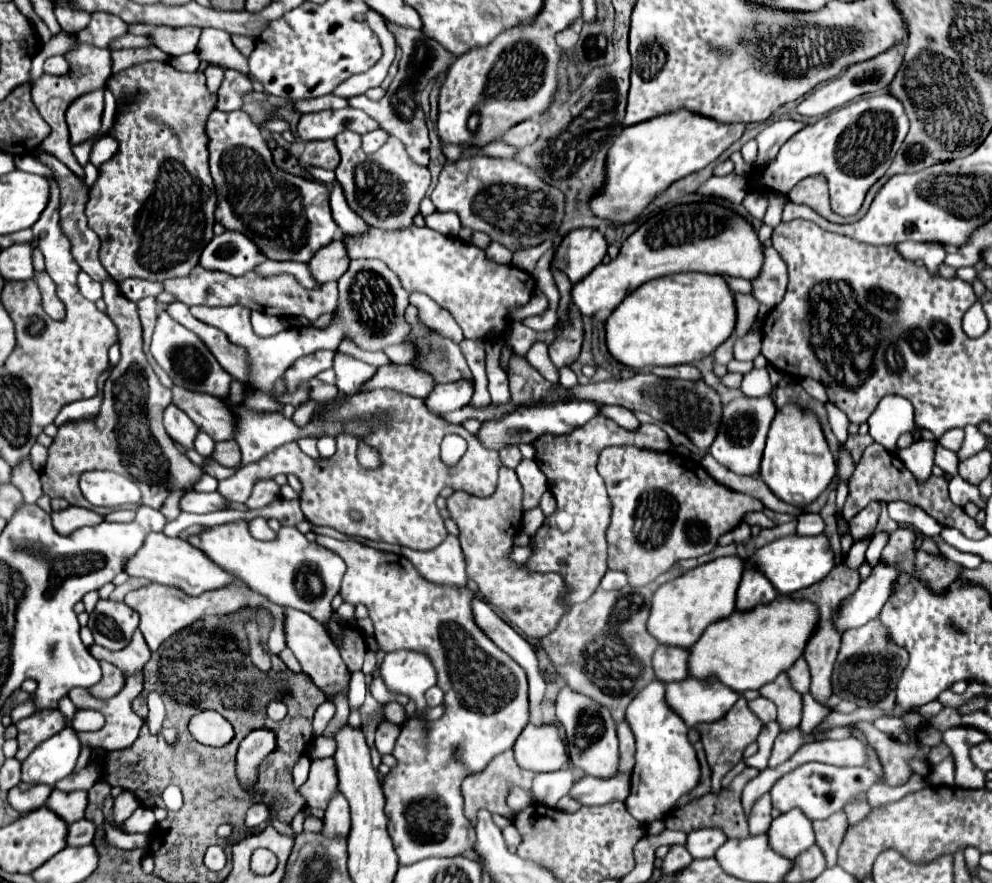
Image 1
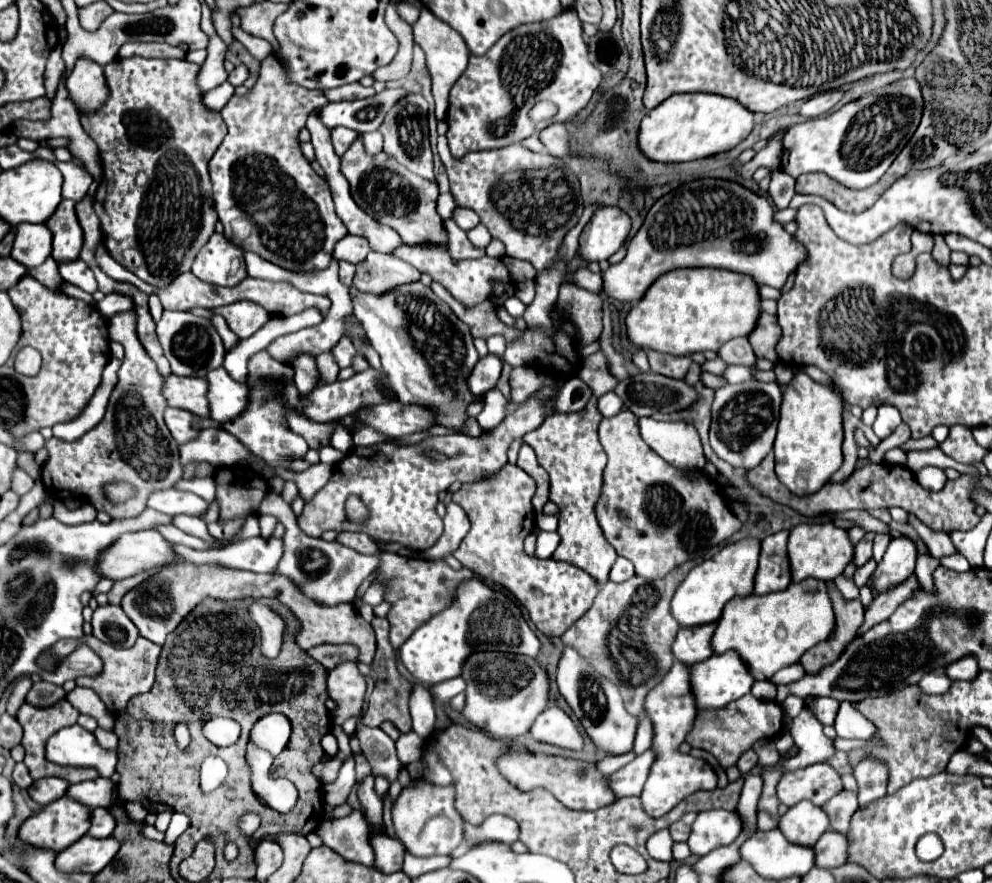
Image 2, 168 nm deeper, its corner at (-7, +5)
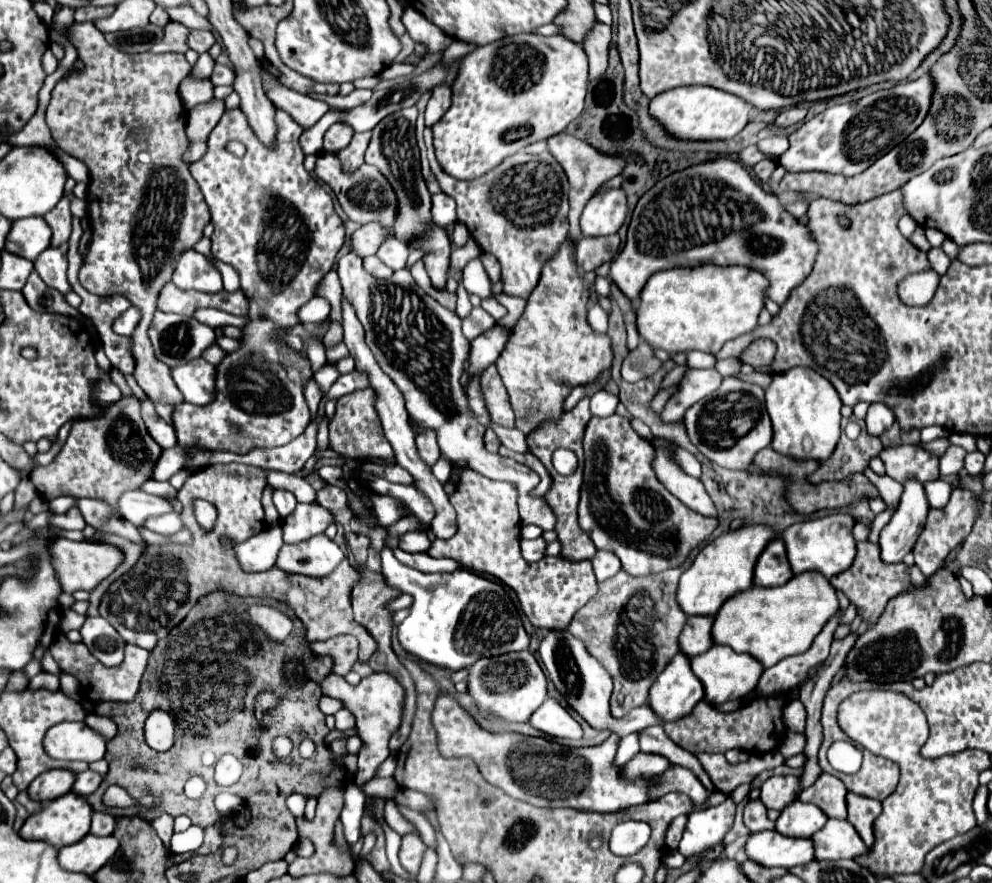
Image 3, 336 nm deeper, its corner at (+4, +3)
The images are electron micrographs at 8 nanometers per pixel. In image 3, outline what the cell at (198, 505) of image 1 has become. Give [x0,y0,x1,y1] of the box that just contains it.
[118,489,172,525]

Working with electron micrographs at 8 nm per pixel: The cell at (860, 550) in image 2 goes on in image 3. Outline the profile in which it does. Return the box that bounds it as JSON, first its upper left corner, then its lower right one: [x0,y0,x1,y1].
[830,541,928,627]

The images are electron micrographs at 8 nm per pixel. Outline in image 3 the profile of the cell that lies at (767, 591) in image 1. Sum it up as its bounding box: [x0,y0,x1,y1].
[754,537,794,587]

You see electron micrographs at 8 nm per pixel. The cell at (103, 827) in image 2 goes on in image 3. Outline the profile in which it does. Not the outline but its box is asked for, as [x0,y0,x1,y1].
[90,811,116,837]

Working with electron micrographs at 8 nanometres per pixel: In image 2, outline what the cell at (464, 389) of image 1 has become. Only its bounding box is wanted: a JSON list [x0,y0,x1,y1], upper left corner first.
[467,355,501,397]

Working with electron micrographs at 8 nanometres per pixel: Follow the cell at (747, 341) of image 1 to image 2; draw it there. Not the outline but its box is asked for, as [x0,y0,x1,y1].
[719,337,755,365]

